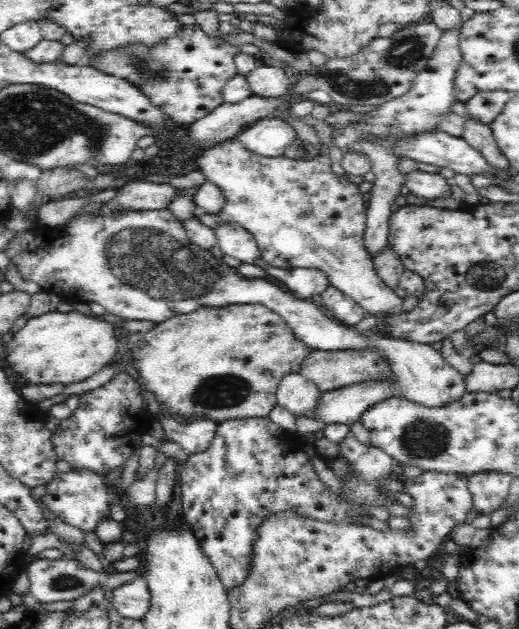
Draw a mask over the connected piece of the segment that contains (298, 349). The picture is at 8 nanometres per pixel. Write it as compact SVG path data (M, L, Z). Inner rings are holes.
M229 304L224 308L210 308L202 307L194 310L194 312L185 315L176 315L161 323L155 323L153 329L142 332L142 339L139 343L131 349L133 366L138 371L140 379L137 385L141 392L150 390L156 398L156 402L160 406L168 406L170 408L171 416L184 416L184 418L195 418L195 420L202 420L204 418L212 418L217 423L225 420L244 419L244 418L258 418L266 417L270 414L277 405L276 386L278 382L292 372L298 373L303 363L303 360L313 351L303 344L301 340L293 333L289 324L277 312L266 308L261 304Z

